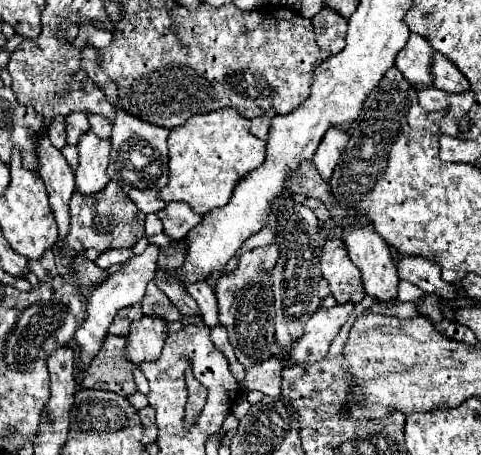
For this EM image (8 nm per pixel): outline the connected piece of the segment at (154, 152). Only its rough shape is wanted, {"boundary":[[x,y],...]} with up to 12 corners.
{"boundary":[[113,120],[107,176],[145,214],[165,208],[167,128]]}

